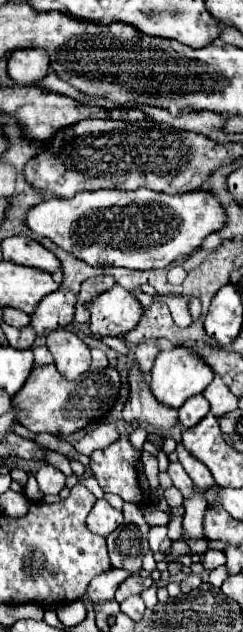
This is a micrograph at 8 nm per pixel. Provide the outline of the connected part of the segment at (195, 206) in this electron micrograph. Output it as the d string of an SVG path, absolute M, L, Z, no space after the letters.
M97 190L97 192L77 192L73 198L45 198L41 204L31 206L25 214L25 224L35 234L53 240L59 248L83 260L89 266L123 266L131 270L149 270L165 268L181 254L193 254L201 242L217 232L225 222L225 210L221 204L207 192L185 192L177 196L153 192L153 190Z

